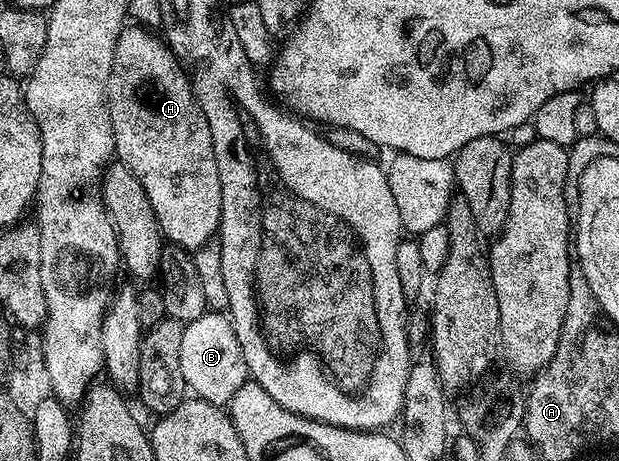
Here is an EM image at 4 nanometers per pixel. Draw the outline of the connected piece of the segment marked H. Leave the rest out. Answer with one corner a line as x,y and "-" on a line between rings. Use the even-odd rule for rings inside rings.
127,25
117,37
107,108
115,138
114,158
141,181
164,240
198,252
198,247
210,239
212,242
219,230
221,177
217,177
209,121
197,105
191,80
179,58
154,30

